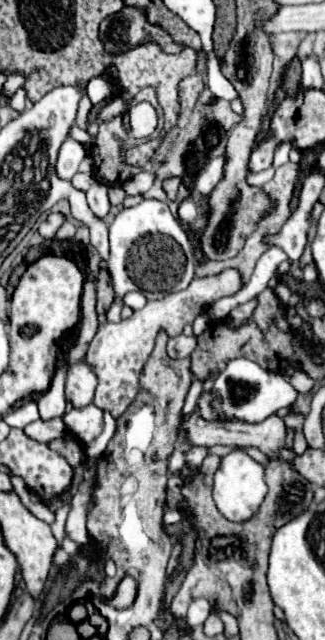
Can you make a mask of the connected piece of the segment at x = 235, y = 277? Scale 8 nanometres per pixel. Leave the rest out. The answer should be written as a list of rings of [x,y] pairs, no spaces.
[[[227,268],[219,274],[203,276],[203,278],[195,276],[185,290],[171,292],[163,300],[147,302],[141,310],[135,310],[131,318],[121,320],[117,324],[115,322],[99,324],[97,334],[93,336],[89,350],[83,358],[83,362],[93,368],[95,376],[99,380],[99,384],[95,388],[93,404],[97,408],[101,408],[103,412],[109,412],[113,418],[119,418],[139,392],[139,374],[141,374],[149,354],[153,352],[157,332],[165,330],[167,334],[181,334],[183,326],[193,324],[193,320],[199,314],[203,314],[215,300],[219,300],[221,296],[235,294],[241,288],[243,288],[241,274],[235,268]]]

